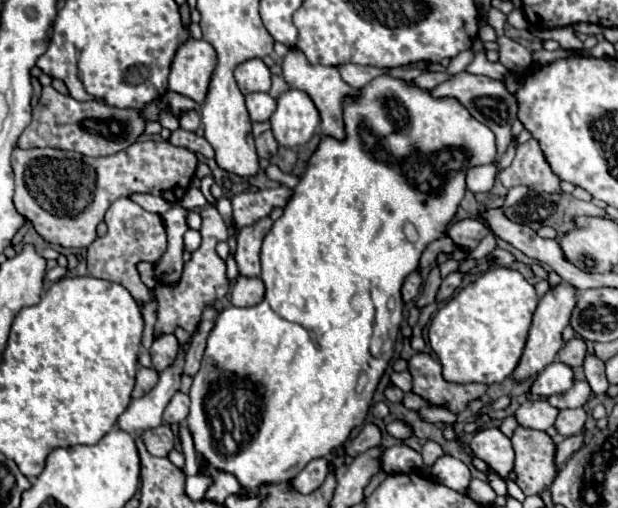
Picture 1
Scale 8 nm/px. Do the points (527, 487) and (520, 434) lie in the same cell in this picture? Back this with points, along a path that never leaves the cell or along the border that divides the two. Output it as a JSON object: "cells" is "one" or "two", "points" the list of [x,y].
{"cells":"one","points":[[528,482]]}

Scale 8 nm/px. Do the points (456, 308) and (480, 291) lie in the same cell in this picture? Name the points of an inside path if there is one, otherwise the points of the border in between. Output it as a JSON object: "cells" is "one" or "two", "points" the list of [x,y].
{"cells":"one","points":[[458,314],[477,299]]}

